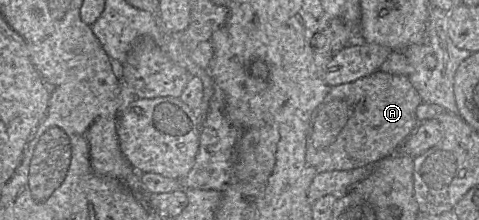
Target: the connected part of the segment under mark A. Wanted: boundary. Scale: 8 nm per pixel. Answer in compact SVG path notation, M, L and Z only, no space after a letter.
M382 70L350 83L330 88L321 104L313 112L306 134L306 161L318 173L350 170L374 165L399 151L401 145L418 125L416 108L421 103L417 90L405 75Z

